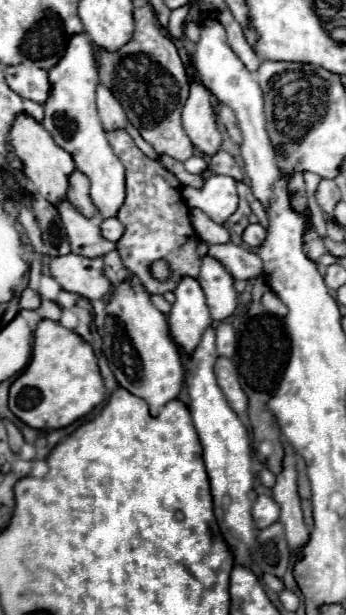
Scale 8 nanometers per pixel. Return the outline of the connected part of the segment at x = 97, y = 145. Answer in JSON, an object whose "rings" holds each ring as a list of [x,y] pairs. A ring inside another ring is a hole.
{"rings":[[[74,35],[68,43],[68,49],[60,63],[50,69],[50,97],[44,103],[44,121],[42,125],[50,131],[52,139],[58,147],[66,149],[76,169],[82,171],[90,179],[90,199],[98,209],[102,219],[116,217],[118,209],[124,203],[124,167],[122,161],[114,155],[106,131],[98,119],[96,111],[96,85],[98,85],[98,67],[94,61],[94,49],[86,35]]]}

